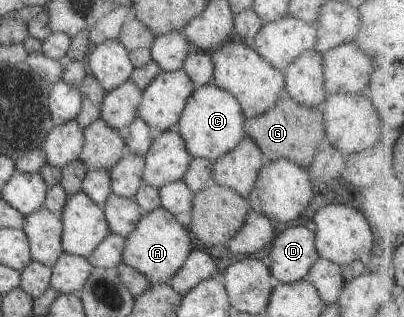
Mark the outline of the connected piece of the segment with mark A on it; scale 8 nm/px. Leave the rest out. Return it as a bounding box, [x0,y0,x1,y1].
[120,206,192,285]

